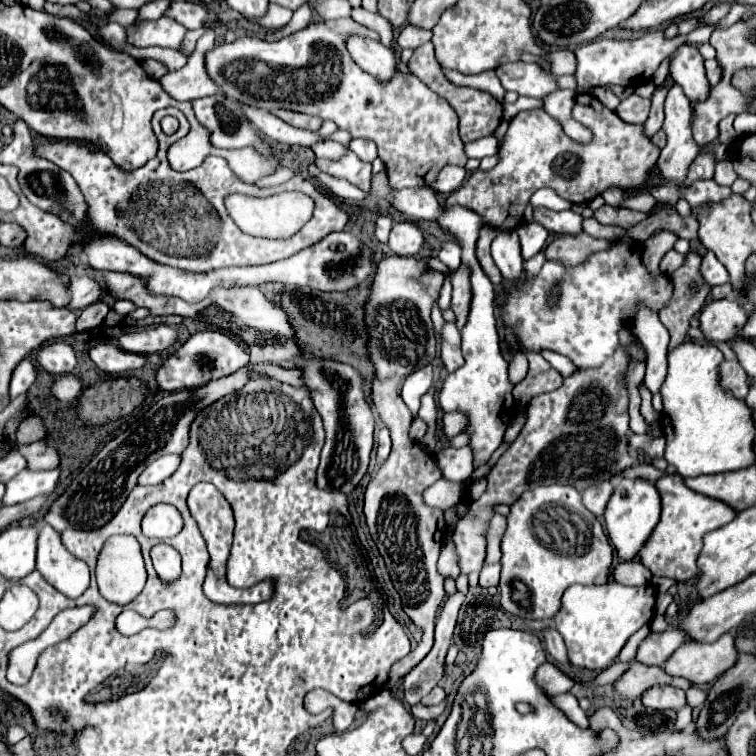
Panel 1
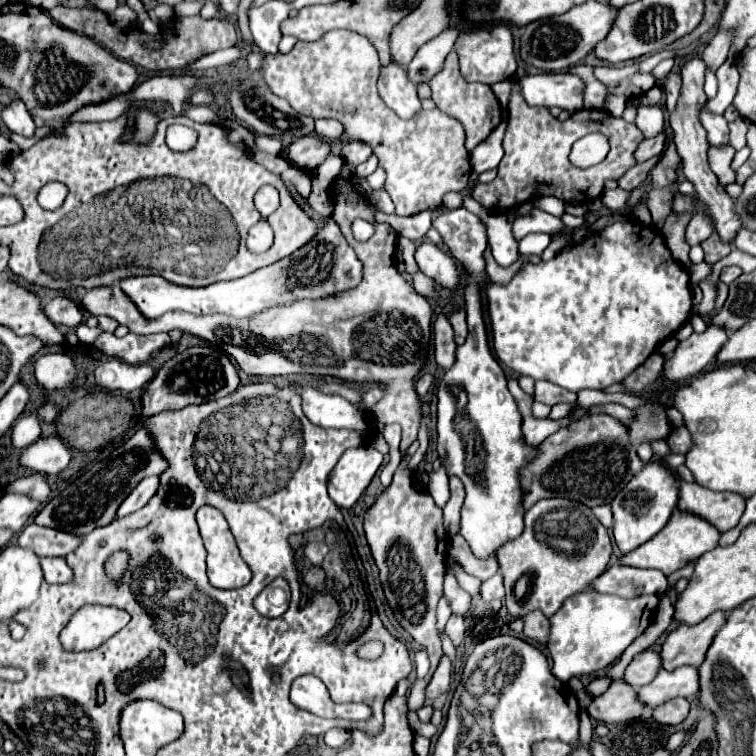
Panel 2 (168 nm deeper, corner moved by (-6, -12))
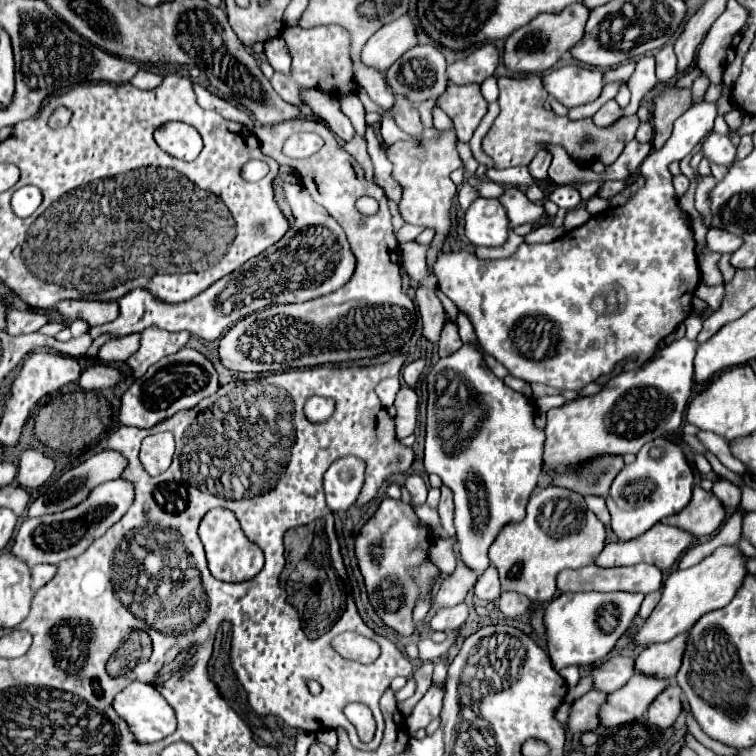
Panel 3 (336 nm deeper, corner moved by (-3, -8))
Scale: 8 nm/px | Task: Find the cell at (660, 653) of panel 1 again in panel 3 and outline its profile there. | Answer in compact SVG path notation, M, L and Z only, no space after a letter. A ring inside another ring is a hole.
M610 656L598 668L590 672L592 688L604 694L612 694L622 688L634 676L634 660L626 656Z

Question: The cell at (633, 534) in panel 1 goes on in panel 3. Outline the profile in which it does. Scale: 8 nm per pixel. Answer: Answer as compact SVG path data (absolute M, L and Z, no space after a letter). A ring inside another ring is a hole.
M656 438L656 442L644 446L638 452L636 462L624 466L618 472L618 476L610 486L610 492L606 496L606 506L612 516L614 534L620 540L632 540L650 530L662 518L678 514L690 502L692 488L694 488L694 470L684 454L682 444L674 442L672 438ZM652 446L666 448L666 454L660 460L652 460L648 456L648 450Z

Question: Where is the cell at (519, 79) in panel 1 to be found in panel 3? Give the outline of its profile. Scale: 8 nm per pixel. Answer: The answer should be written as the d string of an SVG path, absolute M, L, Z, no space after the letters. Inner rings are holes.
M562 66L554 72L550 72L548 76L544 76L542 80L544 80L546 92L556 96L566 108L574 108L574 106L588 104L588 102L596 100L602 94L602 88L604 88L604 74L598 68L586 70L586 68L580 68L580 66Z

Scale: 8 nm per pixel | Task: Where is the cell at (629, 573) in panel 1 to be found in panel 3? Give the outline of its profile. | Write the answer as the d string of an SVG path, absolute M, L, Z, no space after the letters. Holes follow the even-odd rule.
M588 564L586 568L562 570L556 576L558 592L642 592L650 594L660 590L662 572L652 564L636 564L626 568L600 568L596 564Z

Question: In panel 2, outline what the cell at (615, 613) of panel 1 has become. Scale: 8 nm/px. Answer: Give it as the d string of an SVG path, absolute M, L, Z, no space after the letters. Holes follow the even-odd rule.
M591 588L583 594L567 598L559 612L549 620L549 652L553 658L553 676L561 682L567 682L573 676L597 674L613 666L621 658L625 648L651 626L657 612L657 604L657 596L639 596L627 600L595 592Z

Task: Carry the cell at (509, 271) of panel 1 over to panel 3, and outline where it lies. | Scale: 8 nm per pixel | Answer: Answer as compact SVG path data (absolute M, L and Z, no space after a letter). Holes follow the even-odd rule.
M476 198L466 210L466 238L474 246L502 246L508 238L508 216L496 198Z

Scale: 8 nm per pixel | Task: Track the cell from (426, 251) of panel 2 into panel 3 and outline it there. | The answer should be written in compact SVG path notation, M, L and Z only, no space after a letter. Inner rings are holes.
M716 104L692 106L674 122L674 132L666 144L652 150L642 162L640 172L646 176L646 184L638 188L626 204L592 216L584 226L570 230L562 238L548 244L522 242L512 256L498 260L480 260L476 254L464 250L442 252L438 256L434 262L438 288L470 318L486 354L494 356L512 376L528 384L540 382L562 390L580 390L582 386L596 382L600 376L612 374L622 360L624 370L628 372L640 368L654 356L660 342L690 316L692 298L700 282L694 230L690 222L686 222L688 214L678 204L668 166L690 154L694 144L714 128L714 118ZM608 290L626 292L626 304L622 304L614 316L596 308L600 306L600 294Z

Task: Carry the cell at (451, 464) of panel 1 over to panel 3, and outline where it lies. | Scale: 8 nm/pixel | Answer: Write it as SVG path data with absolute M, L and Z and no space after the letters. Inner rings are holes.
M442 486L442 498L440 498L440 506L438 506L438 514L440 514L440 522L442 522L442 528L448 536L454 536L454 524L452 524L452 518L454 518L454 504L452 504L452 490Z

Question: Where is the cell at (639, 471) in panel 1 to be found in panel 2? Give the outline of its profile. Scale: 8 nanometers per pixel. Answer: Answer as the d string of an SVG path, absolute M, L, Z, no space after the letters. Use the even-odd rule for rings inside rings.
M681 482L679 508L709 520L719 528L719 532L727 532L739 524L745 510L745 498L735 492L715 492L699 484Z

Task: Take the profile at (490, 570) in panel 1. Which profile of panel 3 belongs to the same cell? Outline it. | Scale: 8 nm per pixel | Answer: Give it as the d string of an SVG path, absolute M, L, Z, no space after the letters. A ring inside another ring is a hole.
M494 566L486 568L486 572L482 572L476 580L476 586L474 586L474 594L484 600L484 602L494 602L500 598L502 594L502 588L500 588L500 580L498 580L498 572Z

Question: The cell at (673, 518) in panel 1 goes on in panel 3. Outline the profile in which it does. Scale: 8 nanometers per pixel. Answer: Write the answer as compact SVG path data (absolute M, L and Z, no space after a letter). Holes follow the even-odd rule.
M656 524L656 528L652 528L652 532L644 532L644 536L638 536L636 540L608 542L604 546L604 550L600 554L596 554L594 564L610 568L610 566L634 566L638 562L646 562L646 564L652 564L664 572L686 552L686 548L692 544L692 540L694 540L692 534L688 534L676 526Z

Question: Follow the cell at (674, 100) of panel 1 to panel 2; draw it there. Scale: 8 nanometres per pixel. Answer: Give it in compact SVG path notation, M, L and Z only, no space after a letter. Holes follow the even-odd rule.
M669 72L665 78L661 78L661 88L665 90L665 106L667 112L675 110L675 104L679 100L679 92L681 92L681 78L673 72Z

